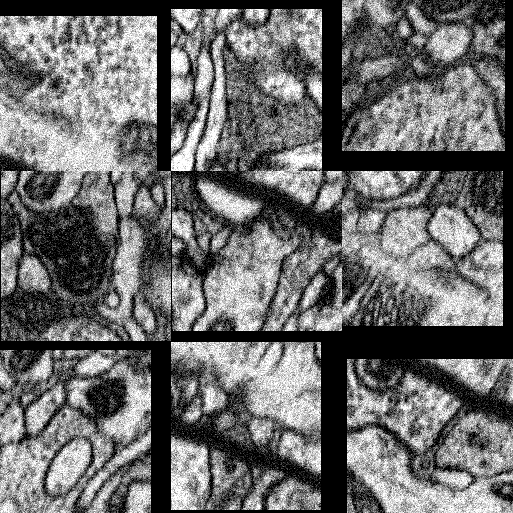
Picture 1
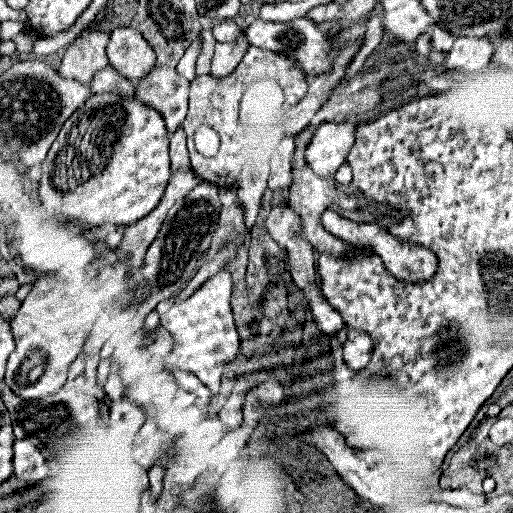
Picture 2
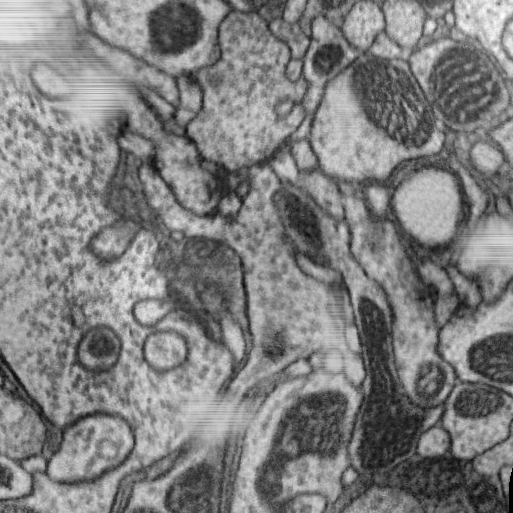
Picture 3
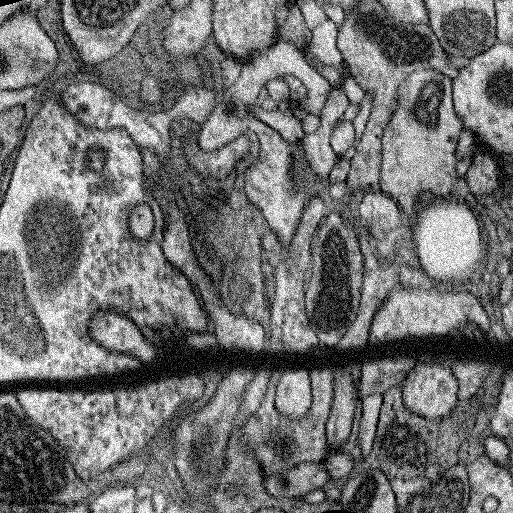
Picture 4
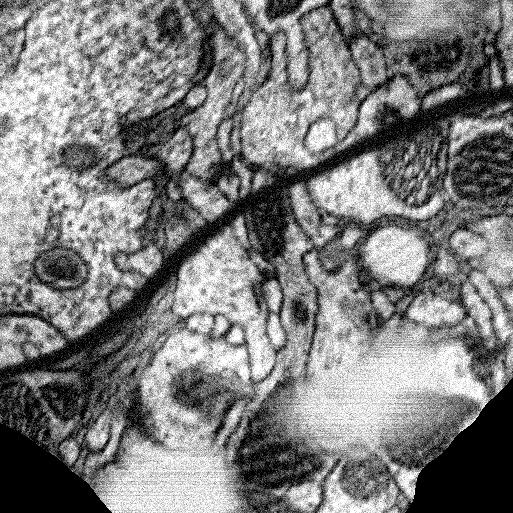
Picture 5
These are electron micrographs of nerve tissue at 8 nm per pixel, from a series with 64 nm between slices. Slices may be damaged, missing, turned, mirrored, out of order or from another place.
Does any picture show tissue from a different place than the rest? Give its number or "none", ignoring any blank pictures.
none

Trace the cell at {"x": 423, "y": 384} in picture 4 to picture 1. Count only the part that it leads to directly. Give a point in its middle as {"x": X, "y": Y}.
{"x": 458, "y": 237}

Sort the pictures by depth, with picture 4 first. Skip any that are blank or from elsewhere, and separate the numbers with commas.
4, 2, 1, 5, 3

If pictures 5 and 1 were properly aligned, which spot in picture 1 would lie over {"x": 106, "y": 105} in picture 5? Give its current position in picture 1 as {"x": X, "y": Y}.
{"x": 58, "y": 69}

